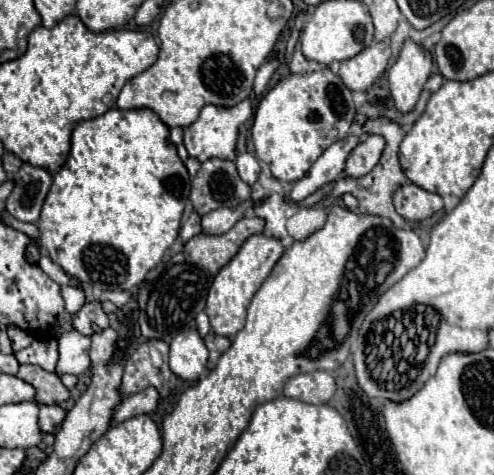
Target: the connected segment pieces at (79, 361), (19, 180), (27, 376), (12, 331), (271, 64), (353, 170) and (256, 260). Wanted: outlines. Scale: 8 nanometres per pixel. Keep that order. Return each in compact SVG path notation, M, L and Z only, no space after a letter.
M70 329L66 333L58 335L58 365L56 373L72 373L82 375L90 367L90 337L78 333L76 329Z
M24 163L14 175L16 187L6 201L6 211L20 221L38 221L52 177L46 169Z
M20 365L18 377L26 383L30 383L36 389L34 401L38 405L56 405L68 399L70 391L62 385L60 377L56 373L48 373L42 367L36 365Z
M13 325L8 326L6 332L12 341L12 349L14 353L20 351L20 349L24 349L24 347L28 347L28 345L32 343L32 339L34 339L26 329L20 329L20 327Z
M274 57L260 66L253 85L255 95L259 96L264 92L278 66L279 61Z
M370 135L364 143L360 143L348 155L346 165L344 165L344 177L358 179L358 177L366 175L368 171L372 171L382 155L382 147L384 147L384 139L378 135Z
M252 235L250 239L244 241L236 257L220 269L220 273L214 277L210 291L208 291L208 301L206 301L206 315L210 317L212 331L218 335L224 335L232 339L246 321L246 307L250 305L252 295L258 291L258 287L266 281L278 259L284 255L286 247L282 245L280 239L266 237L266 235Z

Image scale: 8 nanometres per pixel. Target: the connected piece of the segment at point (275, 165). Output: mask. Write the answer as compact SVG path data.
M328 67L314 71L314 73L290 73L284 79L280 79L260 101L256 113L254 113L254 125L252 125L252 143L256 149L256 157L264 161L272 175L278 181L296 181L306 171L310 165L336 141L344 139L350 131L350 125L354 121L356 107L352 101L352 91L342 83L338 75L334 75Z

